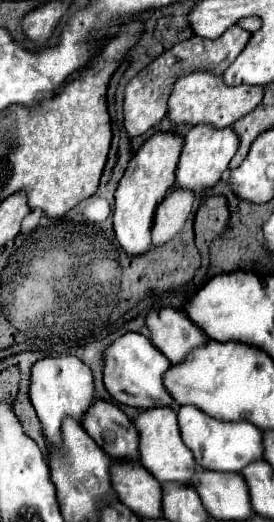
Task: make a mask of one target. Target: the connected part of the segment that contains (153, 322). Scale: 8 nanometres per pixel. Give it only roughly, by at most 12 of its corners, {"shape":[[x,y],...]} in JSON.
{"shape":[[152,309],[150,341],[172,365],[208,337],[180,311]]}

